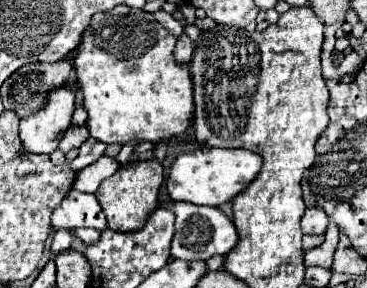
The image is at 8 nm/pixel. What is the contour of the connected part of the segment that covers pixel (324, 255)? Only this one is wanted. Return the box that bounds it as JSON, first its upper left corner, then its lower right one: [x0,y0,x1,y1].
[304,222,338,270]

